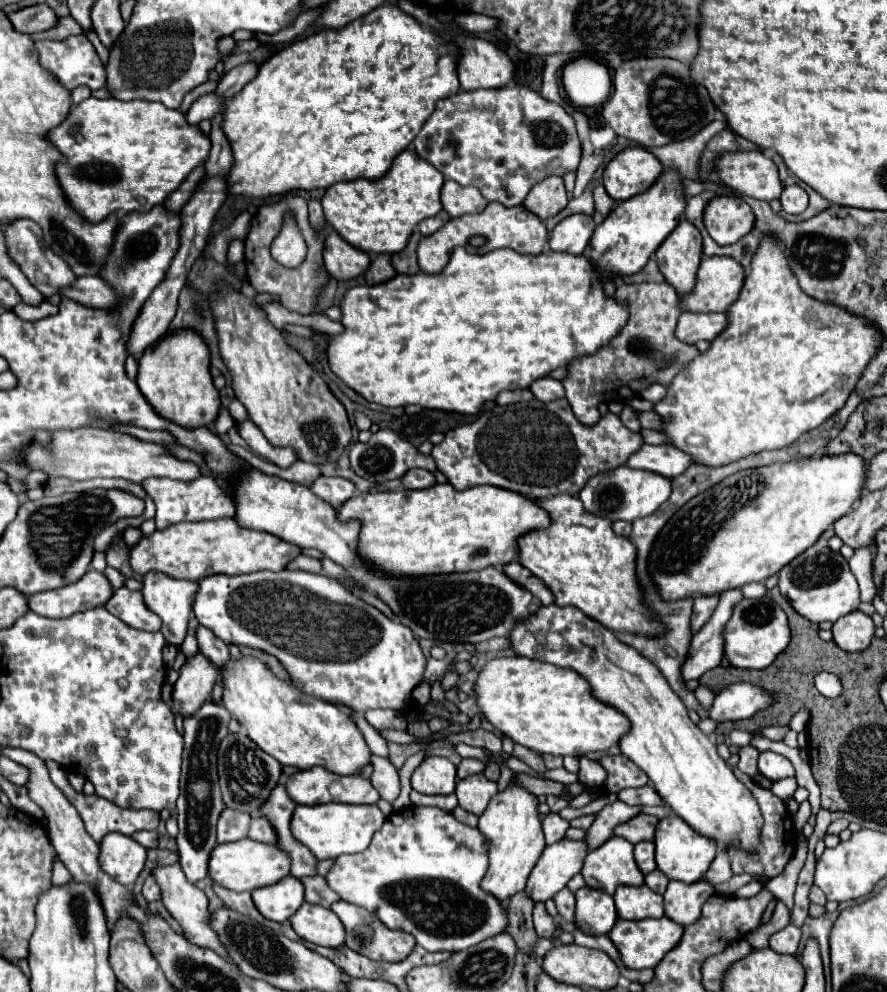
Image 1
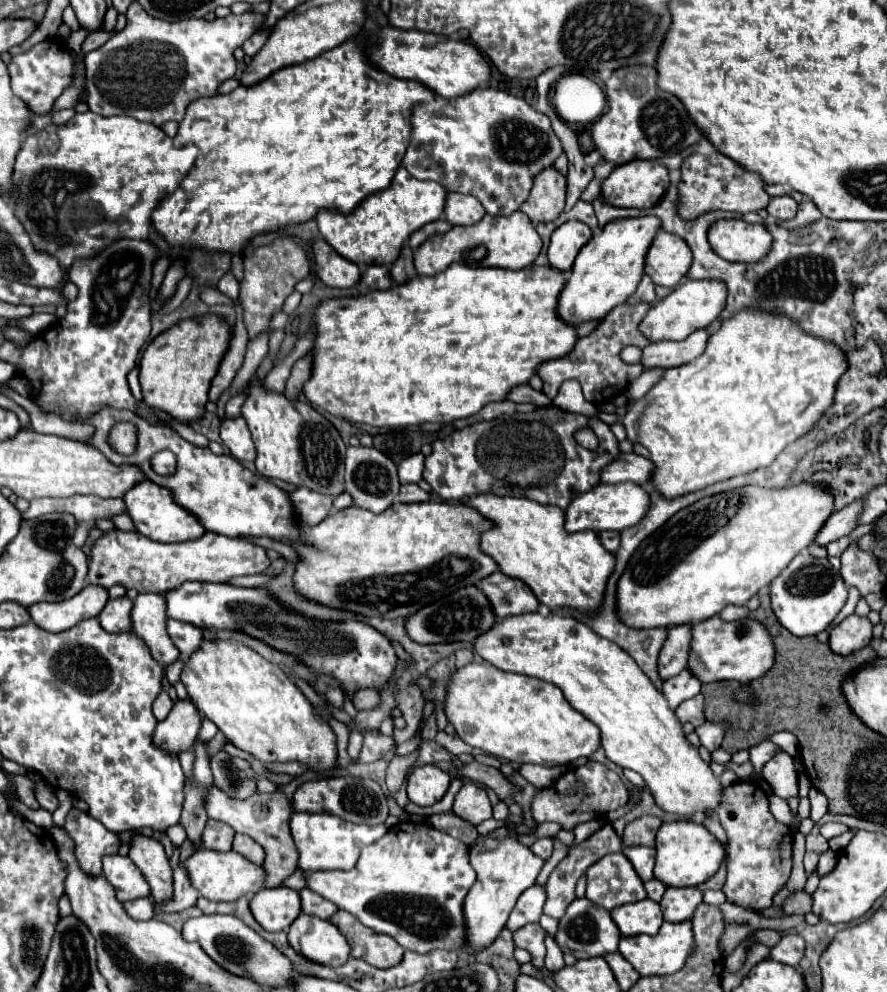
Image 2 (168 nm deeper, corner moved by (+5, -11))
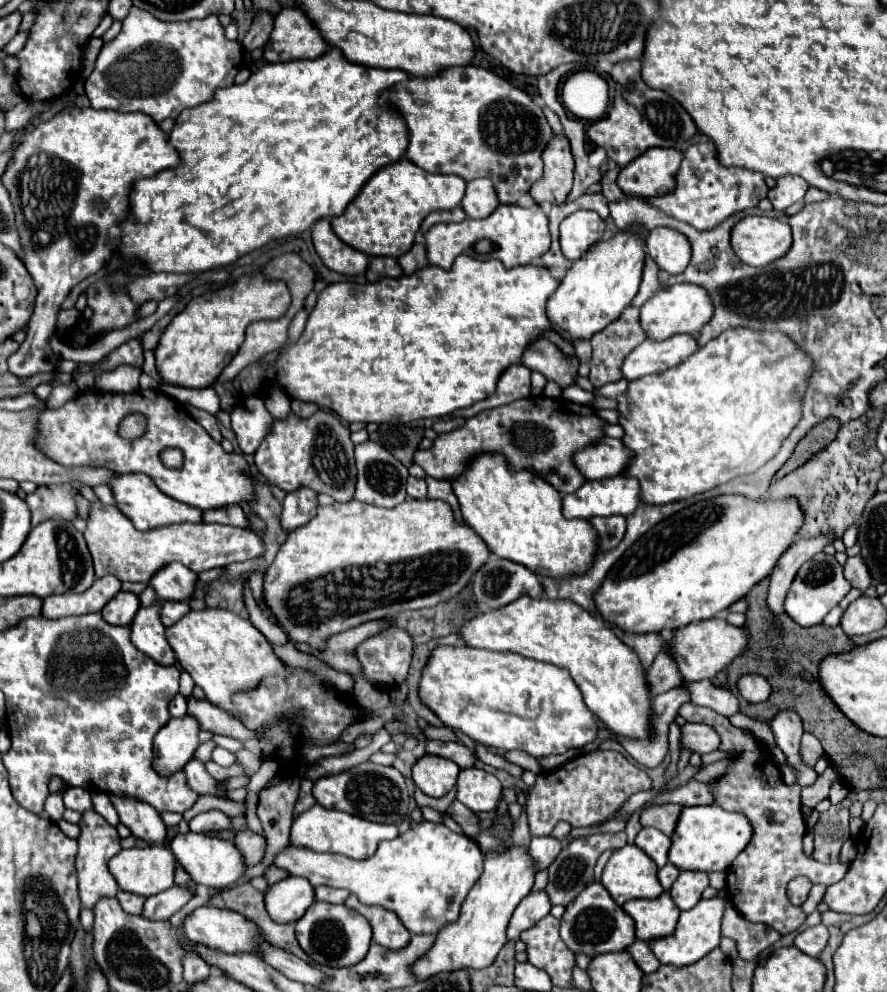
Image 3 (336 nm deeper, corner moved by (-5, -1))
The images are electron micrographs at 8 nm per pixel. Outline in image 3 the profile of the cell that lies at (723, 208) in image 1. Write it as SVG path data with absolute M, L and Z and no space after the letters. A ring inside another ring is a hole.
M745 217L733 227L731 247L751 267L765 267L791 249L793 237L787 221L771 217Z

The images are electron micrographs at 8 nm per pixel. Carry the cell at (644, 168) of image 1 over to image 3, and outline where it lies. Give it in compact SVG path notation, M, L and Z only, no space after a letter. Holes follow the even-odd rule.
M651 147L621 169L619 187L635 197L667 195L675 187L681 159L683 153L673 147Z

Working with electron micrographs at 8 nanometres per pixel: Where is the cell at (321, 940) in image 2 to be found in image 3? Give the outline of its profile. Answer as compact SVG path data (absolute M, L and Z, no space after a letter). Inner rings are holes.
M315 901L307 913L295 923L295 933L301 949L317 963L327 967L351 967L359 963L371 947L371 925L357 911L345 905L331 905Z

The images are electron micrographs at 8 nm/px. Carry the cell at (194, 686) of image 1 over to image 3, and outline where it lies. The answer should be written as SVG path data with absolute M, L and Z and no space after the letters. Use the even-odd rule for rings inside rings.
M193 717L171 719L153 739L153 769L163 777L181 771L199 745L197 733L199 725Z

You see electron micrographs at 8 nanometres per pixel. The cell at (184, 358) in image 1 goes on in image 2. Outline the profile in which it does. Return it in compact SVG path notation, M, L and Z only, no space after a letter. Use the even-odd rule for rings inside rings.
M205 315L199 319L185 319L173 325L169 331L163 331L159 337L149 343L139 363L139 381L143 389L143 401L153 407L169 413L179 423L193 423L205 415L205 403L209 401L209 385L217 373L217 367L229 347L229 325L223 325L223 319L217 315Z

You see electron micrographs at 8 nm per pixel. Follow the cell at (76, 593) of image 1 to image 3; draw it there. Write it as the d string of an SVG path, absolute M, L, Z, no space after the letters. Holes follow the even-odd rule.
M105 575L95 579L95 583L83 593L65 593L65 595L49 595L43 601L43 615L51 619L83 615L83 613L99 613L105 603L115 597L121 589L121 581L113 579L113 575Z

